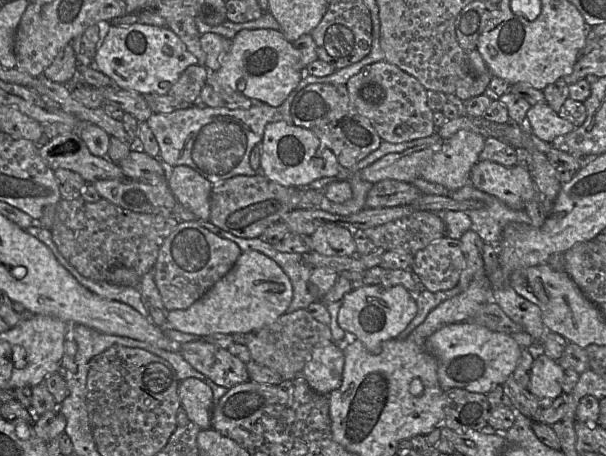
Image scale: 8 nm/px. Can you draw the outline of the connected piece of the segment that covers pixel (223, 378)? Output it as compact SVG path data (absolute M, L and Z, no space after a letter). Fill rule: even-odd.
M204 340L182 343L180 352L197 371L227 389L249 380L246 363L227 349Z

